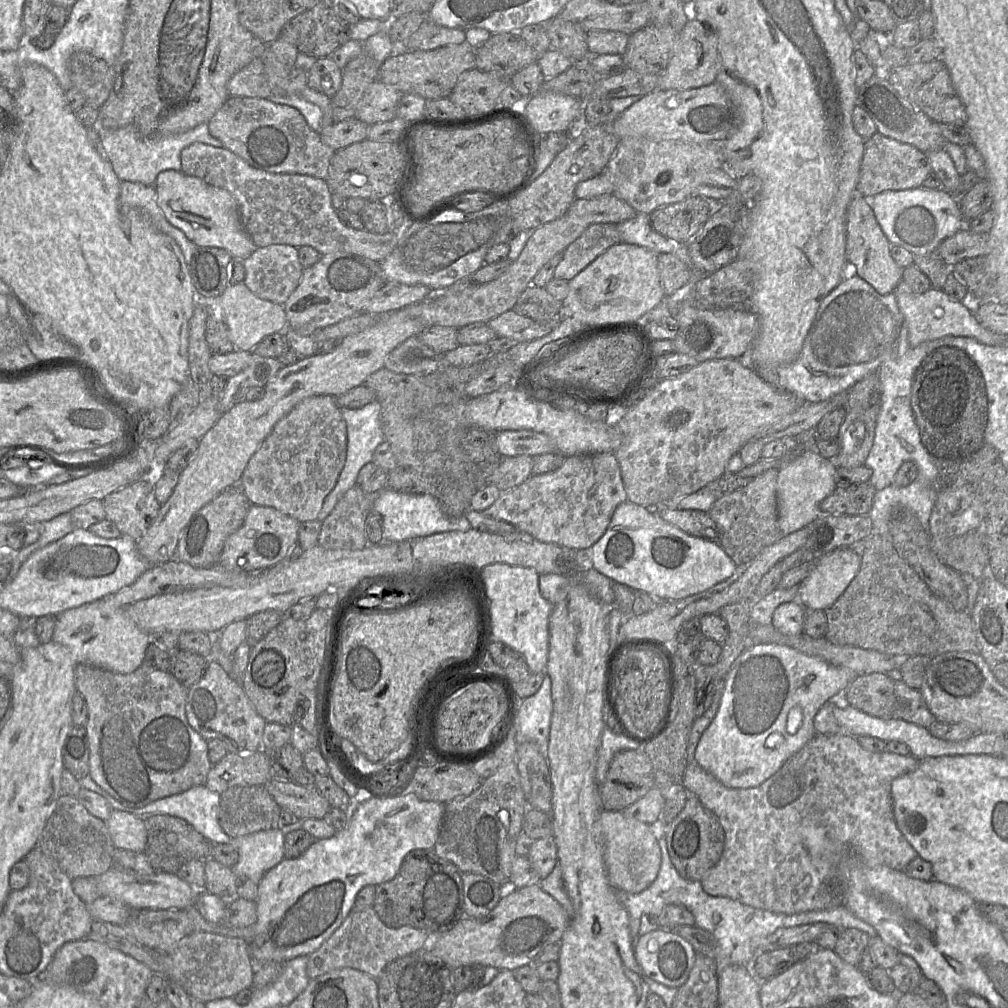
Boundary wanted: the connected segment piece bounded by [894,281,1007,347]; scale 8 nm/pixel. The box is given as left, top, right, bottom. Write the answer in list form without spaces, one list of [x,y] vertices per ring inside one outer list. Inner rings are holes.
[[[901,281],[894,290],[894,294],[907,325],[908,341],[911,347],[945,336],[973,338],[989,346],[999,346],[1007,339],[1005,335],[984,328],[977,321],[972,305],[951,300],[942,289],[931,288],[925,293],[916,294],[911,291],[904,281]]]

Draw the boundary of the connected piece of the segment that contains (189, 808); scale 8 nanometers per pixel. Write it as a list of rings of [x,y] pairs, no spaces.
[[[90,774],[81,778],[79,782],[81,786],[85,789],[93,791],[104,797],[107,800],[107,802],[111,805],[112,809],[126,811],[143,820],[152,815],[159,814],[179,817],[185,820],[187,823],[189,823],[196,831],[202,834],[212,844],[229,844],[229,842],[231,841],[231,838],[223,831],[218,822],[220,794],[209,790],[204,785],[194,786],[182,793],[158,799],[140,808],[133,808],[123,805],[115,798],[113,798],[111,795],[109,795],[106,791],[104,791],[99,785],[95,783],[95,781],[91,778]]]

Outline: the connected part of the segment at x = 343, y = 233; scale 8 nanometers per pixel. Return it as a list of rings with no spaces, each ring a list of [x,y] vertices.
[[[196,142],[181,151],[181,172],[227,190],[236,200],[245,231],[257,247],[288,244],[311,246],[321,255],[347,252],[381,262],[398,240],[398,232],[371,233],[341,222],[331,203],[332,192],[323,179],[302,174],[270,173],[249,165],[225,147]]]

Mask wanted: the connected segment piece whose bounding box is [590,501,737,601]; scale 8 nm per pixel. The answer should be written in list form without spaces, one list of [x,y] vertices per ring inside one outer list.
[[[630,501],[614,511],[604,535],[590,548],[594,568],[612,581],[667,601],[701,593],[730,578],[737,566],[717,542],[689,535],[662,520],[654,511]]]

